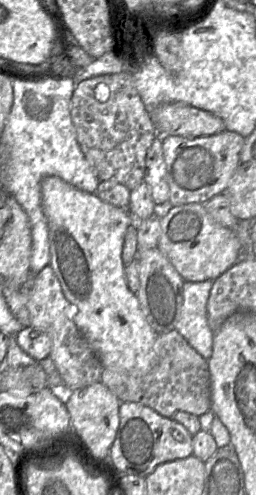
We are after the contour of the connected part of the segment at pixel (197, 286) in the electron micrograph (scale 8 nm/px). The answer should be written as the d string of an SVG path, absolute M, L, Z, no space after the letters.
M211 280L184 283L181 313L174 329L206 361L213 351L214 332L207 321L207 302L212 285Z

